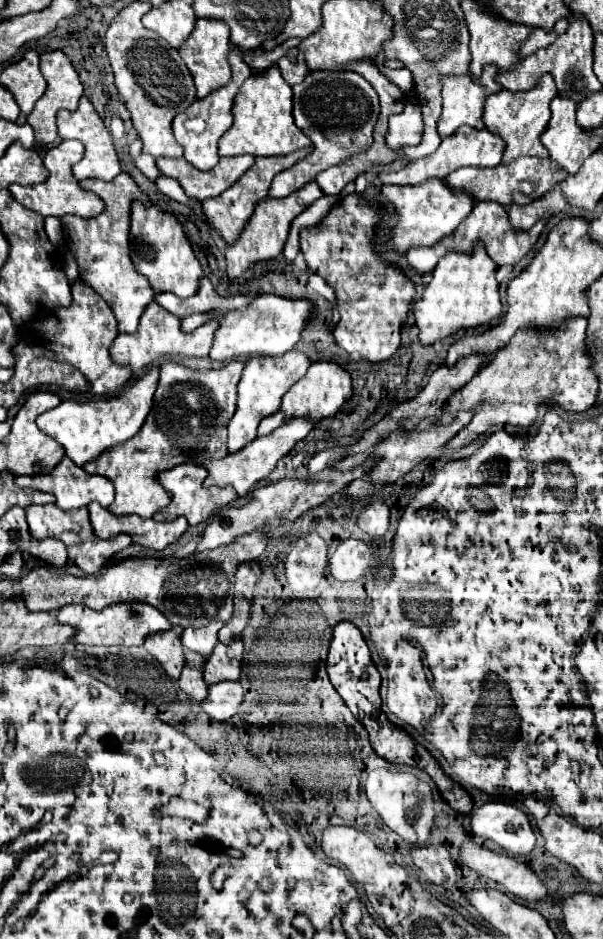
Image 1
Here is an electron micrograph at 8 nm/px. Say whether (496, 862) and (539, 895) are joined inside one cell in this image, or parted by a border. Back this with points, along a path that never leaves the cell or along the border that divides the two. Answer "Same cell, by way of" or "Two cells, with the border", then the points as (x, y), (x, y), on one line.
Same cell, by way of (517, 878)

